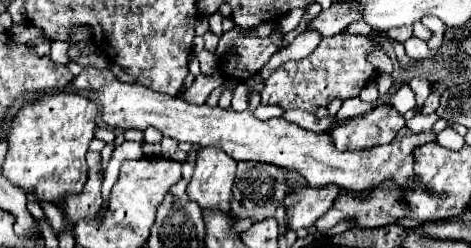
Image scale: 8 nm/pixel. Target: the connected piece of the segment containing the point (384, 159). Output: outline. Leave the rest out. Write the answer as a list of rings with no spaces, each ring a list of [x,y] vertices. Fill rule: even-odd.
[[[84,68],[80,76],[76,76],[74,86],[80,90],[92,90],[102,106],[102,120],[114,128],[114,130],[146,130],[156,128],[164,136],[170,136],[178,142],[190,142],[200,146],[212,146],[222,148],[230,158],[236,162],[240,160],[258,160],[268,162],[274,166],[284,168],[296,168],[310,186],[322,188],[326,184],[338,184],[342,190],[352,194],[368,192],[370,188],[382,184],[384,180],[394,180],[398,186],[410,188],[412,186],[412,150],[424,142],[434,142],[436,132],[444,130],[448,124],[444,120],[438,120],[430,132],[414,134],[410,128],[402,128],[398,136],[380,148],[370,148],[366,152],[338,152],[332,144],[332,138],[328,134],[316,134],[310,130],[304,130],[296,124],[290,124],[282,118],[270,118],[270,120],[258,120],[254,118],[252,110],[236,112],[232,108],[220,108],[220,106],[208,106],[208,104],[190,104],[184,98],[172,98],[162,92],[154,92],[150,88],[144,88],[140,84],[126,84],[120,82],[110,68],[98,70],[98,68]]]

